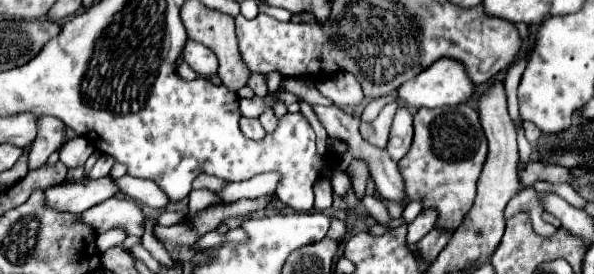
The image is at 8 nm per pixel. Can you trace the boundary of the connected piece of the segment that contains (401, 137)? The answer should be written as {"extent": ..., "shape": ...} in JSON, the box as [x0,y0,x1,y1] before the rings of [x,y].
{"extent":[385,107,413,161],"shape":[[[399,107],[385,149],[393,161],[401,161],[411,149],[411,143],[413,143],[413,115],[407,111],[407,107]]]}

